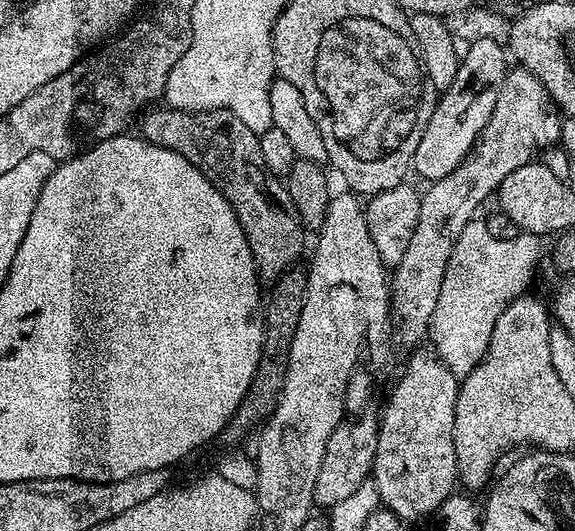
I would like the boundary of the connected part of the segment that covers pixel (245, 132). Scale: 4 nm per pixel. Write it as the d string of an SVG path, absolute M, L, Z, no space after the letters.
M160 108L149 109L139 119L139 133L145 142L170 148L178 152L178 156L190 160L190 164L194 164L194 168L198 168L202 176L222 192L224 199L234 208L238 224L242 224L257 275L264 280L276 280L289 268L295 267L304 250L306 231L300 225L300 217L285 183L265 170L258 135L228 110L156 109Z

